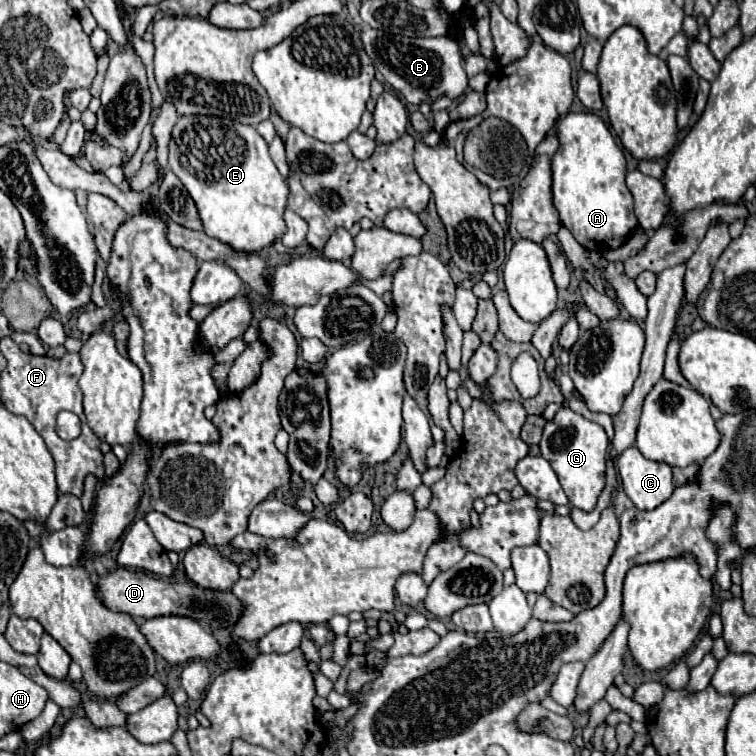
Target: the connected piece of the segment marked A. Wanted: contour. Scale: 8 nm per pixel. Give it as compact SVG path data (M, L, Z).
M569 112L557 122L559 150L553 156L553 206L559 212L561 224L575 236L579 244L589 250L597 250L597 244L607 244L607 240L629 240L637 228L637 218L633 214L633 196L625 186L625 156L617 142L613 140L605 122L593 112Z

